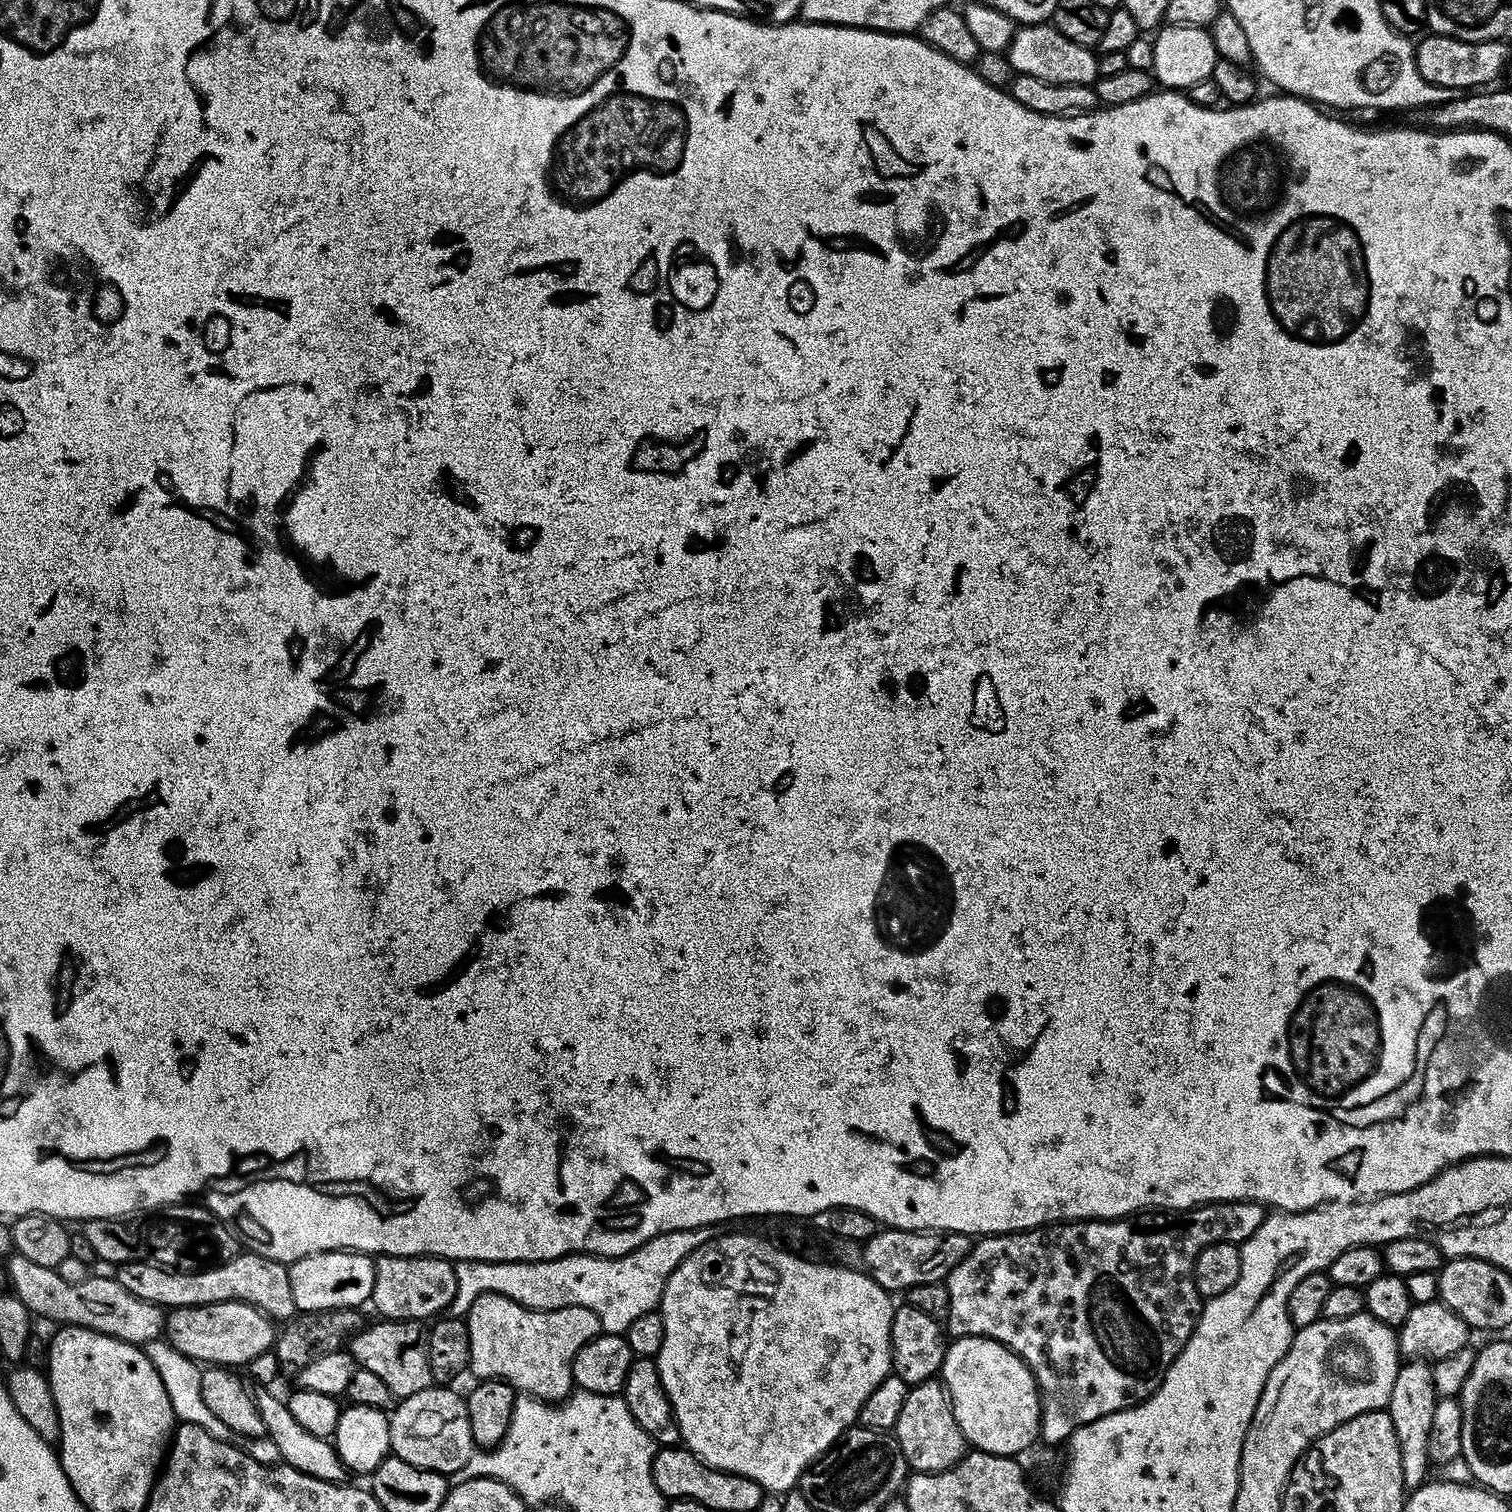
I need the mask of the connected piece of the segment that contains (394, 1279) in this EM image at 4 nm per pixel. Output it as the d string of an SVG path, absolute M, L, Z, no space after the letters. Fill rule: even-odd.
M381 1255L375 1265L374 1290L370 1304L381 1312L379 1315L383 1319L428 1322L448 1309L454 1298L456 1269L453 1261L442 1256Z

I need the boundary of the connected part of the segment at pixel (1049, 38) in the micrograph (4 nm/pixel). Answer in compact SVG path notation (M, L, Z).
M1048 22L1017 27L1006 55L1013 73L1030 78L1042 78L1042 82L1095 85L1100 76L1097 53L1091 48L1070 42Z

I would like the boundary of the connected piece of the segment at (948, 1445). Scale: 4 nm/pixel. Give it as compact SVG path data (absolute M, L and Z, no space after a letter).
M936 1378L909 1387L902 1414L898 1414L894 1435L900 1453L904 1455L905 1465L913 1473L945 1472L946 1469L953 1468L970 1448L958 1426L958 1418L954 1418L952 1397Z

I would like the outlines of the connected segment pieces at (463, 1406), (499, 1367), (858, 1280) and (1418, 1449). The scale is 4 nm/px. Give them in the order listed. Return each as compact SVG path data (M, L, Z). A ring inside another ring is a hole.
M433 1386L422 1390L413 1396L405 1396L391 1409L388 1425L390 1426L390 1438L392 1439L391 1451L419 1468L425 1468L431 1472L443 1472L445 1474L459 1473L466 1466L466 1462L472 1457L474 1445L472 1443L472 1431L470 1430L470 1418L468 1417L468 1405L465 1397L460 1396L448 1386Z
M482 1294L478 1297L474 1306L470 1306L466 1323L470 1338L468 1363L471 1375L476 1375L480 1380L505 1380L516 1389L517 1393L545 1402L563 1401L573 1391L574 1358L578 1350L582 1350L582 1346L589 1344L602 1332L596 1315L582 1306L540 1312L537 1308L527 1308L502 1294Z
M727 1234L717 1235L715 1240L703 1248L697 1248L680 1263L678 1270L674 1270L674 1274L670 1274L666 1282L666 1290L662 1294L658 1309L664 1327L664 1337L662 1350L654 1359L658 1366L658 1374L662 1378L662 1386L672 1403L676 1425L680 1427L683 1447L693 1452L698 1459L705 1460L712 1468L750 1478L753 1485L759 1487L761 1484L764 1487L763 1491L768 1494L793 1491L799 1485L800 1476L807 1470L808 1465L823 1456L847 1428L857 1423L860 1407L862 1402L866 1402L866 1398L870 1398L870 1390L874 1390L874 1386L878 1386L878 1382L882 1382L892 1372L890 1330L894 1303L892 1304L893 1297L888 1289L872 1279L867 1271L855 1272L852 1268L839 1268L836 1264L815 1264L808 1259L812 1258L805 1258L790 1250L790 1268L784 1270L784 1274L788 1274L788 1282L782 1282L780 1284L782 1290L778 1290L784 1292L784 1300L782 1300L784 1304L776 1304L778 1328L774 1328L774 1332L772 1328L764 1328L764 1320L756 1320L756 1314L750 1312L752 1306L750 1298L744 1300L746 1302L744 1306L740 1304L742 1302L740 1300L740 1254L736 1250L736 1242ZM788 1298L802 1298L802 1300L796 1306L788 1306L790 1302L794 1302Z
M1428 1362L1401 1363L1398 1378L1394 1378L1394 1390L1390 1390L1390 1402L1386 1409L1388 1417L1394 1422L1394 1434L1398 1434L1402 1454L1402 1482L1408 1490L1419 1488L1429 1479L1428 1440L1438 1399L1432 1369L1433 1365Z

